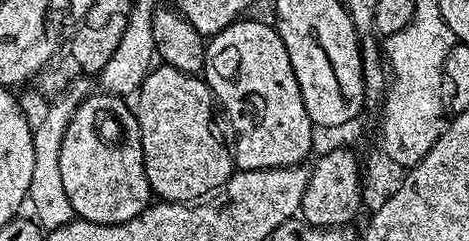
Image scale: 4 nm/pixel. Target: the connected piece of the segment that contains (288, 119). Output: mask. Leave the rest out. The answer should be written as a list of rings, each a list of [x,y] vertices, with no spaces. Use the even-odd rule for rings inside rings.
[[[243,17],[228,25],[207,42],[204,78],[214,94],[217,106],[221,110],[223,107],[230,118],[230,127],[234,130],[232,154],[237,170],[297,167],[311,158],[310,150],[314,147],[316,128],[308,117],[308,109],[304,109],[304,97],[300,93],[300,85],[296,81],[296,73],[288,57],[288,49],[284,49],[284,41],[278,36],[277,26],[250,18]]]

